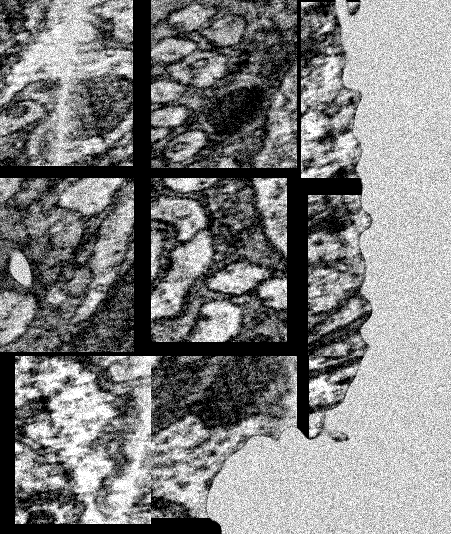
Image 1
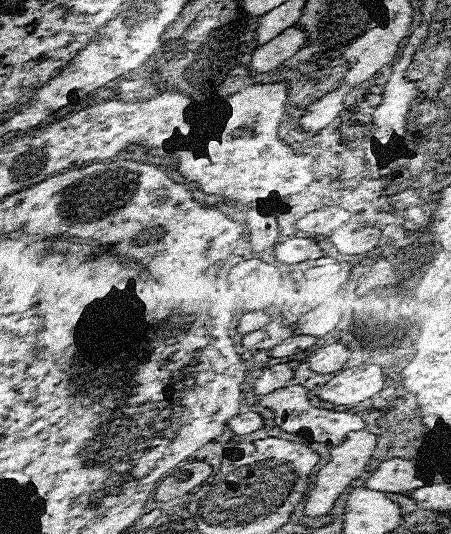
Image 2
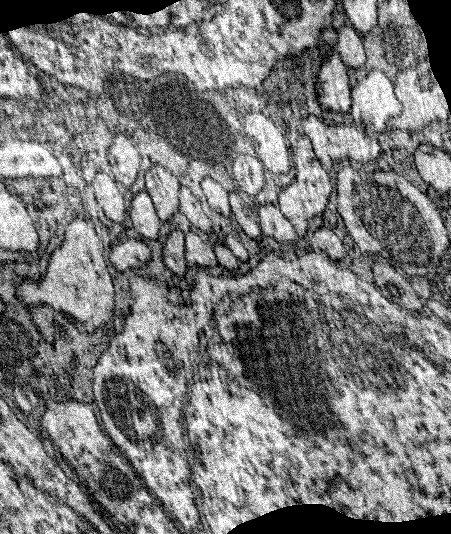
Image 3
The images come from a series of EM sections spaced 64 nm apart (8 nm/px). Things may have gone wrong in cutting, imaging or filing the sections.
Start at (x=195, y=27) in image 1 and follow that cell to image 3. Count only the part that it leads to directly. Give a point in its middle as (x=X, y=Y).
(x=108, y=194)

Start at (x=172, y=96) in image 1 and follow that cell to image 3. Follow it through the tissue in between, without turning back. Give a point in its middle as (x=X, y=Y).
(x=190, y=203)

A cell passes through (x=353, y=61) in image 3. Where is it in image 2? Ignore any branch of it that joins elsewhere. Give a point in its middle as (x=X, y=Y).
(x=438, y=498)

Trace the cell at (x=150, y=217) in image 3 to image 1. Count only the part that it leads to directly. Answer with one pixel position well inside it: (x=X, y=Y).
(x=168, y=51)

